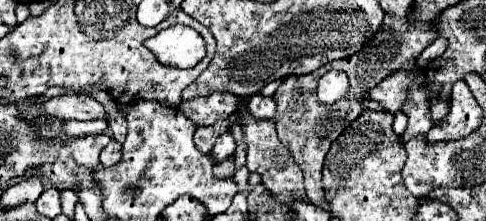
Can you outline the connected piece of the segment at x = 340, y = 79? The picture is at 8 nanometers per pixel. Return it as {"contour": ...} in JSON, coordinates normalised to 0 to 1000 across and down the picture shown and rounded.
{"contour":[[[675,321],[654,367],[650,430],[654,430],[654,457],[667,475],[683,475],[695,448],[712,439],[716,421],[720,421],[720,376],[708,321]]]}

